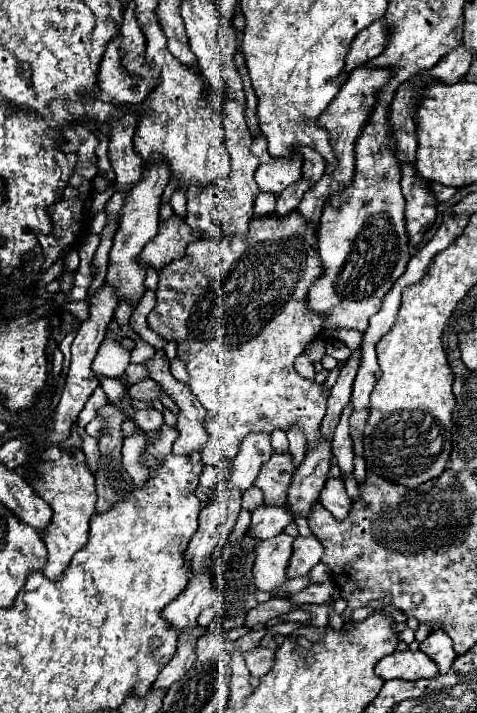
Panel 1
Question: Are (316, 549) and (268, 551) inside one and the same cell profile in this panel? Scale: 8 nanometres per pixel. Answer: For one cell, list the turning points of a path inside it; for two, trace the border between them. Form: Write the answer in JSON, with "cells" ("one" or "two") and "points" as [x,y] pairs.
{"cells":"two","points":[[290,579],[288,575],[288,567],[289,560],[291,560],[291,556],[293,555],[294,539]]}

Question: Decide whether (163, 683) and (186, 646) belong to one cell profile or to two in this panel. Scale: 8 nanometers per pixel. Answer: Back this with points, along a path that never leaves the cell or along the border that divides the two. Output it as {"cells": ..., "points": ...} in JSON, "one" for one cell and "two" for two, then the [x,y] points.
{"cells":"one","points":[[178,666]]}

